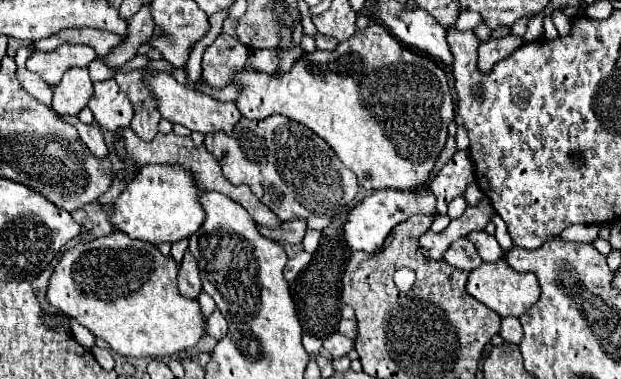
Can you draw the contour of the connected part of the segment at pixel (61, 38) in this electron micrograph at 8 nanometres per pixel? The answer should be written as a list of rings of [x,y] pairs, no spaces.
[[[66,28],[66,30],[60,30],[58,34],[52,34],[48,38],[32,42],[32,46],[34,46],[34,50],[48,52],[48,50],[54,50],[62,44],[86,44],[86,46],[92,46],[98,56],[106,56],[120,42],[122,40],[118,40],[118,34],[112,34],[112,32],[106,32],[106,30]]]

